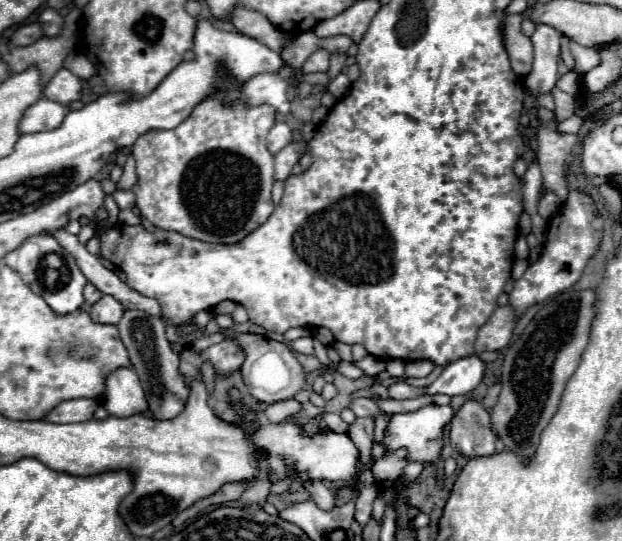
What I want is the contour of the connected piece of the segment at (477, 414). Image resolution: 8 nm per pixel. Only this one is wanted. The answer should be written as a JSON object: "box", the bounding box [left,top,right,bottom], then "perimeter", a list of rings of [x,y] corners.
{"box":[449,398,495,458],"perimeter":[[[467,398],[449,422],[451,446],[471,458],[495,452],[495,434],[491,430],[489,412],[475,398]]]}

